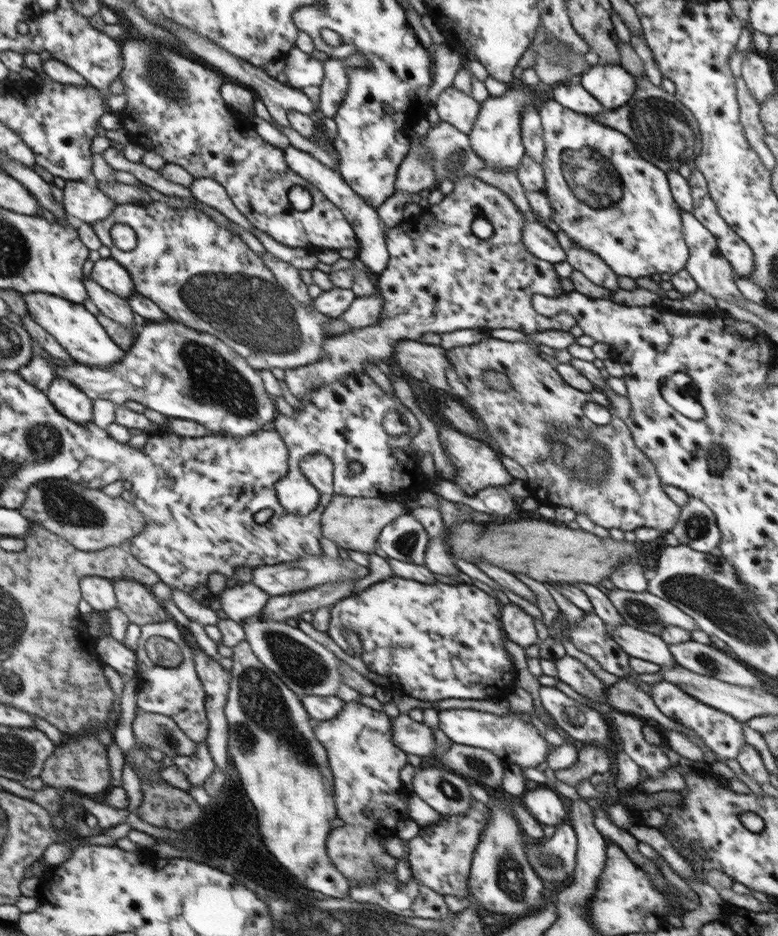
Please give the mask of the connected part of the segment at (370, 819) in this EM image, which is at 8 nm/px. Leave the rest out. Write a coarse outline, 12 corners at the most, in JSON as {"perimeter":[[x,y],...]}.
{"perimeter":[[345,702],[313,731],[338,818],[328,856],[350,885],[397,859],[410,819],[391,717]]}

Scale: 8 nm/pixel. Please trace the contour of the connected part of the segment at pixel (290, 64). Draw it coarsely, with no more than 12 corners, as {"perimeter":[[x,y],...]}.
{"perimeter":[[297,47],[282,77],[290,87],[322,85],[323,62]]}

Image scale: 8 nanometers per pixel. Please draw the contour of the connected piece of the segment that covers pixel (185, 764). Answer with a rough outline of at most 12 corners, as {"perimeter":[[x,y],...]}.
{"perimeter":[[207,741],[172,761],[192,787],[204,786],[216,768]]}

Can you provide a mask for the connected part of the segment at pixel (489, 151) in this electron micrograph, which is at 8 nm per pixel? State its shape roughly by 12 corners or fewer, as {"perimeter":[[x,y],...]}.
{"perimeter":[[516,82],[481,103],[468,136],[486,168],[525,156],[522,111],[542,100]]}

